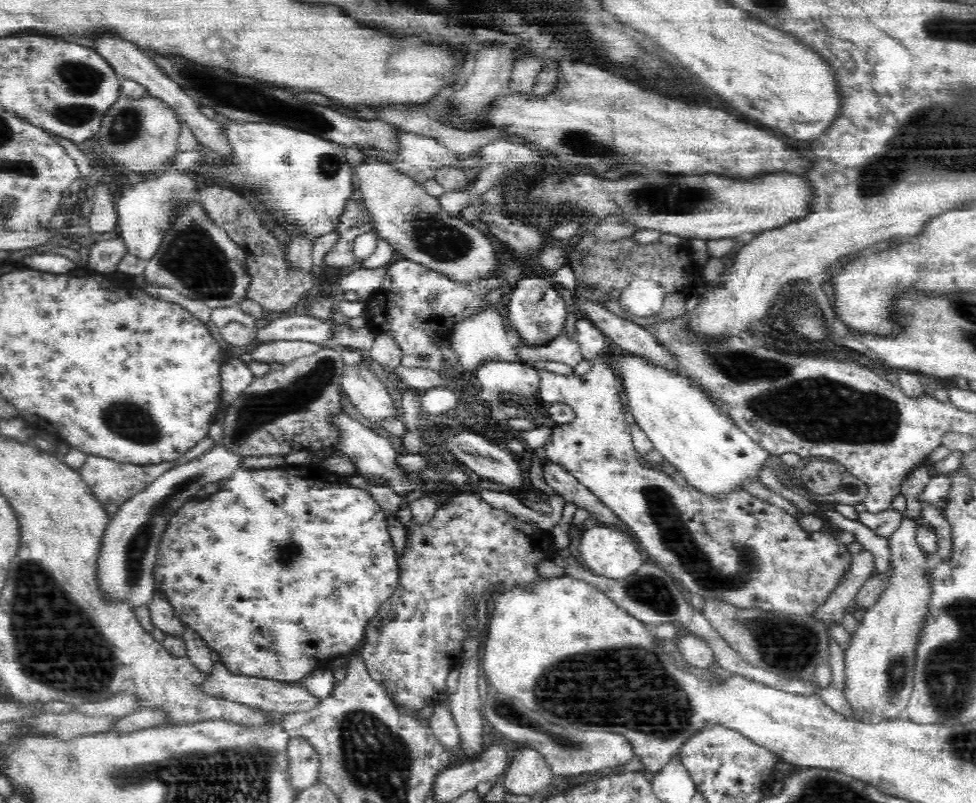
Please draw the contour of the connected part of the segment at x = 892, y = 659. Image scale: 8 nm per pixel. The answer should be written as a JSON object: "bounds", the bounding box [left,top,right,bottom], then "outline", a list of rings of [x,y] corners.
{"bounds":[843,518,936,722],"outline":[[[903,518],[895,534],[887,538],[890,559],[888,560],[886,584],[879,590],[874,604],[862,613],[856,633],[850,639],[849,647],[844,651],[846,688],[843,693],[851,704],[852,710],[855,709],[859,714],[855,718],[864,722],[904,717],[906,704],[917,678],[917,648],[929,625],[936,580],[933,580],[933,570],[929,563],[930,555],[921,547],[921,544],[918,544],[915,528],[915,522]]]}

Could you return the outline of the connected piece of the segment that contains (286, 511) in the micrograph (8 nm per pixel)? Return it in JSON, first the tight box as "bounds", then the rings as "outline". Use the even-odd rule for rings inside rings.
{"bounds":[151,467,400,686],"outline":[[[297,467],[290,468],[261,468],[261,469],[236,469],[233,474],[228,478],[227,482],[223,485],[218,492],[203,496],[202,494],[197,494],[193,499],[183,503],[176,512],[172,512],[171,516],[168,517],[166,529],[163,530],[162,536],[158,540],[158,548],[156,548],[155,554],[155,566],[151,569],[151,582],[154,585],[154,593],[158,593],[160,597],[164,597],[170,606],[172,606],[172,611],[174,615],[179,618],[180,623],[185,627],[186,630],[194,632],[202,643],[206,644],[206,647],[212,652],[216,652],[220,657],[220,662],[224,664],[226,670],[232,675],[246,676],[251,679],[266,679],[274,680],[275,683],[286,683],[292,684],[294,686],[304,684],[309,676],[316,674],[316,672],[323,669],[330,669],[330,662],[336,657],[353,656],[356,650],[364,643],[366,628],[368,624],[374,620],[376,614],[381,609],[382,603],[394,594],[396,587],[398,586],[400,580],[400,570],[399,570],[399,560],[395,552],[394,543],[392,543],[392,536],[388,532],[387,517],[384,515],[384,511],[380,509],[380,506],[374,501],[374,497],[371,496],[370,492],[364,489],[363,483],[354,480],[352,478],[339,478],[338,476],[332,474],[323,474],[318,472],[316,474],[306,474],[305,476],[299,476],[298,472],[295,470]]]}

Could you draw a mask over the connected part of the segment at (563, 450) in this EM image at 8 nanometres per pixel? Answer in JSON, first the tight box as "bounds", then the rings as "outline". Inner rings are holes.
{"bounds":[538,362,854,617],"outline":[[[594,362],[590,370],[588,370],[584,376],[557,375],[550,371],[541,371],[540,373],[541,387],[539,388],[538,395],[540,395],[541,399],[545,402],[545,405],[565,403],[574,411],[574,420],[572,420],[570,424],[555,425],[552,436],[543,446],[544,452],[546,452],[546,462],[566,470],[566,472],[578,479],[580,484],[594,493],[606,507],[614,511],[615,514],[634,531],[639,541],[644,545],[644,548],[646,548],[648,558],[650,557],[652,562],[657,563],[663,571],[666,571],[668,575],[675,579],[682,589],[686,589],[688,592],[692,592],[692,594],[696,594],[696,596],[703,598],[704,604],[710,601],[720,601],[720,603],[734,606],[734,608],[740,610],[756,608],[772,615],[778,615],[778,617],[806,616],[812,614],[818,607],[822,606],[829,599],[829,596],[833,594],[834,590],[840,586],[846,576],[854,574],[852,570],[854,555],[848,550],[848,546],[844,544],[844,542],[838,540],[836,535],[822,531],[804,529],[800,525],[798,517],[793,517],[782,508],[778,508],[778,506],[774,506],[774,504],[768,504],[768,502],[764,502],[764,500],[760,500],[760,498],[756,498],[756,496],[752,496],[752,494],[742,489],[728,489],[724,490],[722,493],[704,493],[702,489],[694,487],[693,484],[683,479],[670,477],[664,473],[662,469],[652,469],[654,462],[656,462],[652,454],[658,454],[658,452],[656,452],[655,448],[654,452],[650,451],[646,452],[646,454],[642,454],[642,452],[638,452],[638,450],[634,448],[632,435],[630,435],[630,425],[624,417],[622,403],[620,403],[619,381],[616,380],[614,371],[609,364]]]}

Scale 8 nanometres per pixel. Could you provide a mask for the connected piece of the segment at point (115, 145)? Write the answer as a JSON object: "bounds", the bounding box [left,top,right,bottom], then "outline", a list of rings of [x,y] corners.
{"bounds":[92,96,180,175],"outline":[[[121,96],[101,117],[92,144],[93,148],[100,148],[98,153],[106,154],[112,162],[111,167],[119,171],[146,175],[167,172],[173,168],[174,160],[180,153],[180,128],[177,114],[160,99],[134,100]]]}

